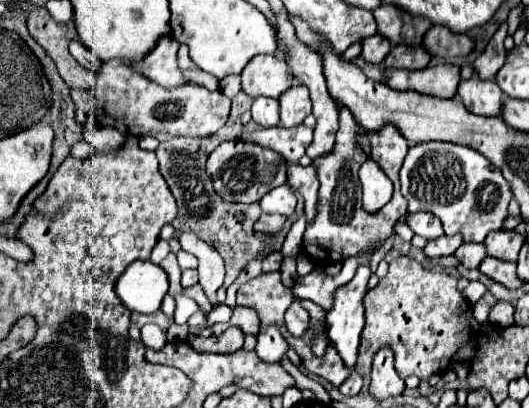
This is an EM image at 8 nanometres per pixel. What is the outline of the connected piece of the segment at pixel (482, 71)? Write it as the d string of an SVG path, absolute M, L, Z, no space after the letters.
M504 21L498 31L494 33L494 37L490 39L490 43L486 45L486 49L476 57L476 61L472 63L478 77L480 79L494 79L494 75L498 73L498 69L502 67L504 63L504 39L508 35L508 23Z

